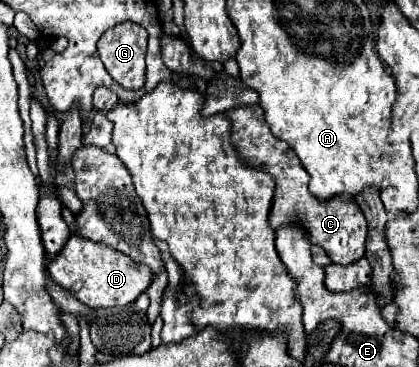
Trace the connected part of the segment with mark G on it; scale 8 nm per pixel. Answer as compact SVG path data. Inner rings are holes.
M119 23L97 41L99 57L115 83L123 89L145 85L145 29L137 23Z

